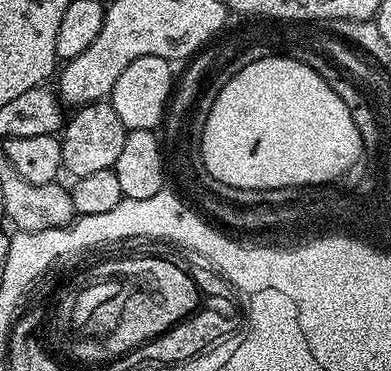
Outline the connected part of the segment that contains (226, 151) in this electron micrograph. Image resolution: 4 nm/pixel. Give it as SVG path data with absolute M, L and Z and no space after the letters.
M291 56L264 57L260 61L251 62L245 69L239 70L220 88L202 130L201 161L214 179L217 179L219 183L226 183L230 187L235 184L272 184L276 176L288 176L288 168L294 168L300 172L312 172L312 168L314 168L318 176L346 174L346 169L353 165L362 154L360 132L356 122L357 117L346 106L346 102L342 102L342 98L338 98L338 94L334 94L334 90L330 90L330 86L326 86L326 82L322 82L322 78L318 78L318 74L314 74L314 70L310 70L310 66L306 66L304 62L295 60Z

